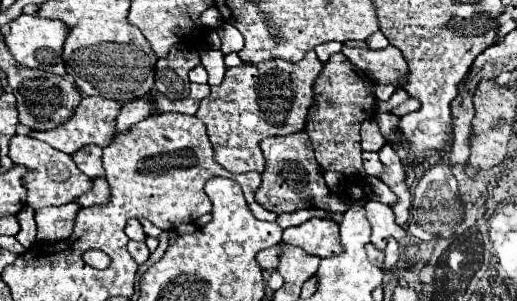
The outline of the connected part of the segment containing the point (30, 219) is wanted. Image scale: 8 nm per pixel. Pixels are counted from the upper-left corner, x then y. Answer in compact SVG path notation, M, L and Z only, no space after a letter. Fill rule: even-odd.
M28 206L22 208L22 214L16 216L18 224L20 224L20 232L16 234L16 240L24 246L30 248L36 242L36 222L34 222L34 210L30 210Z

